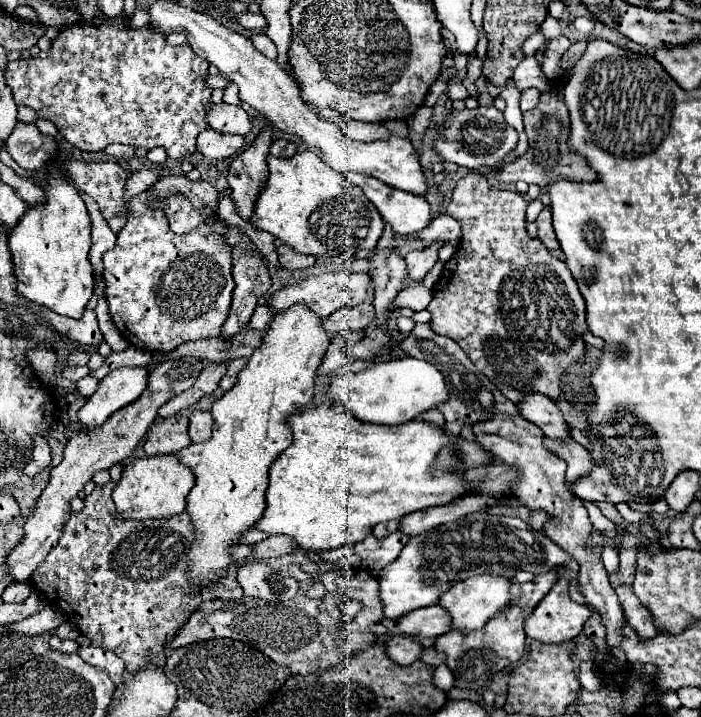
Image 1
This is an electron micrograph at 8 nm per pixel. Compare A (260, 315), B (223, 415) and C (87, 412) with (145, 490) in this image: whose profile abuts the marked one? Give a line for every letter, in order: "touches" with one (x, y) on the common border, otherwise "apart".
A: apart
B: touches (192, 473)
C: apart

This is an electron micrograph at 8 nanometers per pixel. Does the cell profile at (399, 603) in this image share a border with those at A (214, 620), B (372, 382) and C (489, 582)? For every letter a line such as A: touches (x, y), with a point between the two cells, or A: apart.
A: touches (380, 597)
B: apart
C: touches (471, 577)

